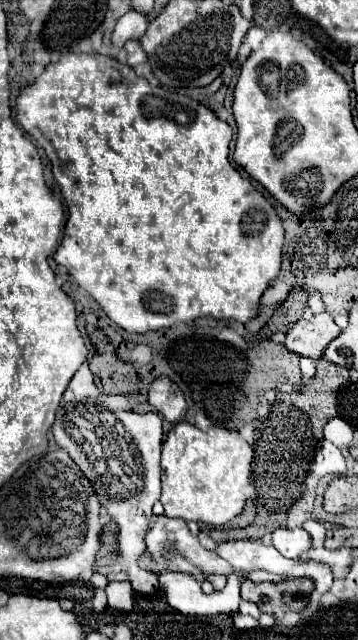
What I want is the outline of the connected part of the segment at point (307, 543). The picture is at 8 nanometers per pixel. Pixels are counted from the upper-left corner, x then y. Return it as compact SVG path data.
M276 529L272 531L274 547L288 559L298 559L302 553L310 551L312 539L304 529Z

